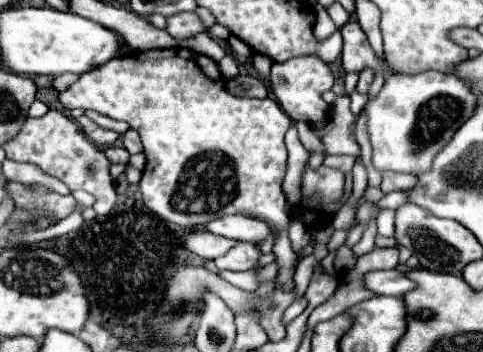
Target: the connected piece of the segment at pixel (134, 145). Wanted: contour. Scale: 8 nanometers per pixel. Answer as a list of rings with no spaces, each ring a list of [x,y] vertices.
[[[127,130],[123,134],[123,146],[127,148],[129,154],[137,154],[137,152],[143,152],[143,146],[141,146],[141,140],[139,140],[139,134],[135,130]]]

